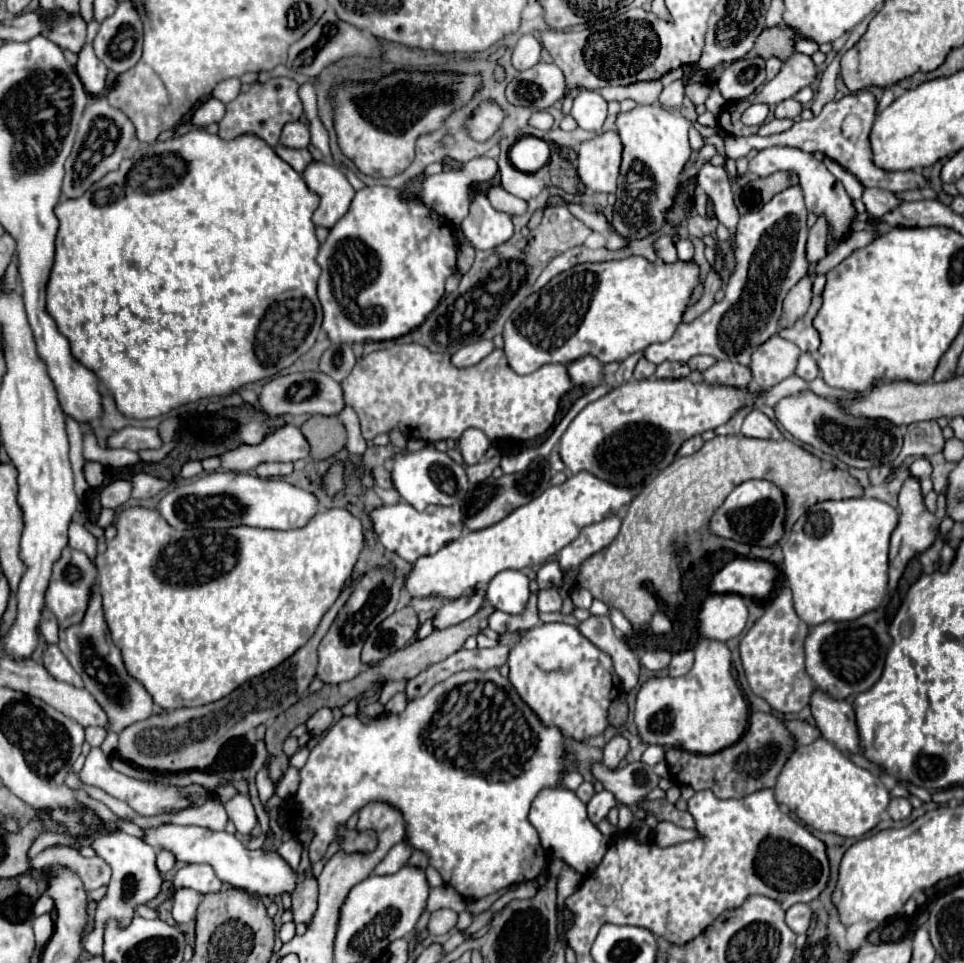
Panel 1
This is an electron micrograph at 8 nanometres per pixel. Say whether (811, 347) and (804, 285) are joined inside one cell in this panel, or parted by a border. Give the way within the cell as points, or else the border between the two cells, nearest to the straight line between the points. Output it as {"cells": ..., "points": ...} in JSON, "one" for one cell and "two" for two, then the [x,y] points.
{"cells":"two","points":[[779,328],[792,327],[795,321],[803,317],[809,310],[813,297]]}

